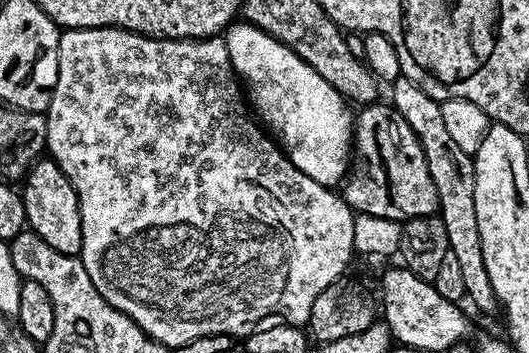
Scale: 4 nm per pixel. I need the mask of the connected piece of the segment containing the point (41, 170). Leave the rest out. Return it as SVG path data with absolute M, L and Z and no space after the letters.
M49 158L38 159L26 173L20 195L26 207L26 223L33 232L44 238L44 242L48 242L52 250L60 250L60 254L78 256L82 251L78 195L58 163Z

